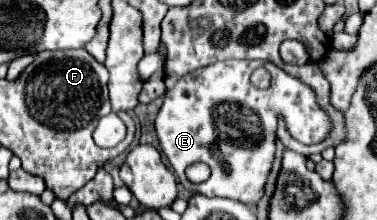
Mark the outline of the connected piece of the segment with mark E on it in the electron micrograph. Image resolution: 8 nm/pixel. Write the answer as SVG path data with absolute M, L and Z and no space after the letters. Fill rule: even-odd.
M224 60L190 72L166 92L156 116L156 134L186 190L254 204L262 196L274 160L278 118L284 118L288 132L306 145L323 141L332 130L332 120L320 108L316 92L302 80L286 74L268 60ZM258 66L268 68L272 74L272 84L266 90L254 88L250 82L250 74ZM192 162L210 166L212 174L206 182L192 184L186 178L184 168Z

